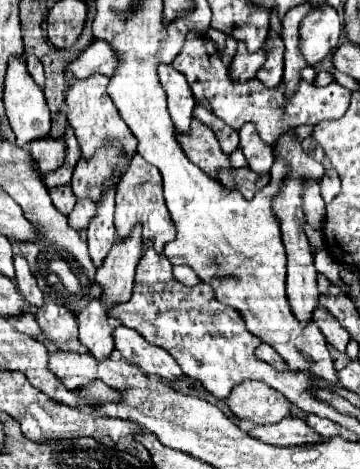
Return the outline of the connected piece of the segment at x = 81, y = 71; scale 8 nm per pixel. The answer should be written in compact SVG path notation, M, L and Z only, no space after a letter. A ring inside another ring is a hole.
M96 40L94 46L88 46L80 56L76 56L68 64L66 74L68 74L68 82L72 78L88 78L90 74L96 72L112 76L116 66L118 66L118 54L110 48L108 42Z

